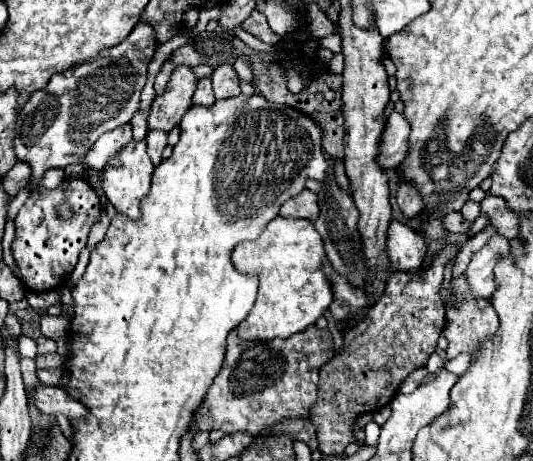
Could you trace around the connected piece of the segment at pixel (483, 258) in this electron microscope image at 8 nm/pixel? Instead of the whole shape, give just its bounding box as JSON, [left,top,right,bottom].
[466,233,510,297]

